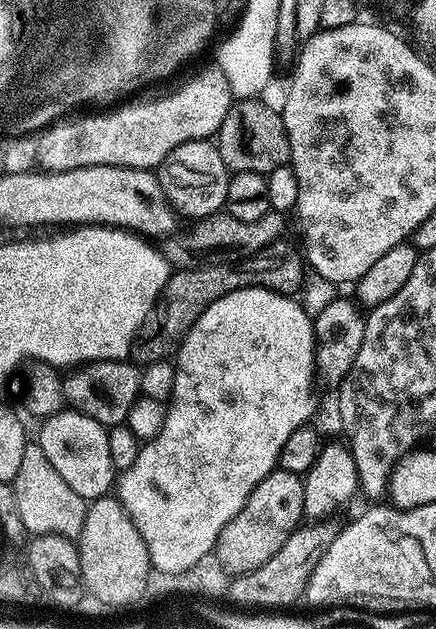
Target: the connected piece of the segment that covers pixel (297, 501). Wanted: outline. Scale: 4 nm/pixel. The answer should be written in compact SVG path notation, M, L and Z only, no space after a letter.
M272 470L256 485L254 492L250 492L238 516L234 516L234 520L230 520L226 528L222 528L215 548L222 568L232 576L262 568L262 564L266 564L266 560L270 560L270 556L274 556L274 552L278 552L278 548L286 544L286 540L301 525L304 517L303 477L289 470Z

